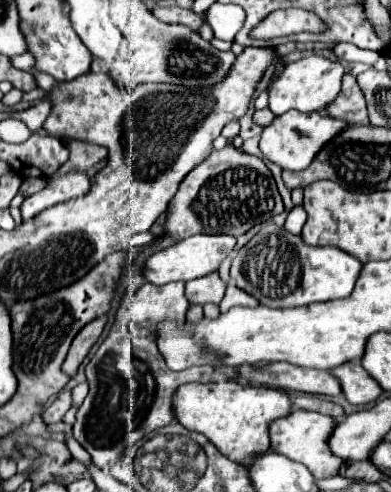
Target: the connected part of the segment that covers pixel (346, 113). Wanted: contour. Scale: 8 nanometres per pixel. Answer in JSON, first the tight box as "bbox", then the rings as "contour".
{"bbox":[324,73,370,125],"contour":[[[349,73],[344,75],[340,95],[332,101],[332,105],[328,105],[324,113],[328,113],[334,119],[346,121],[348,125],[370,125],[366,101],[356,77]]]}

